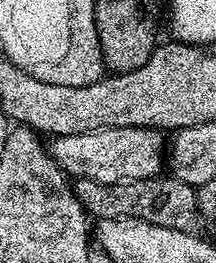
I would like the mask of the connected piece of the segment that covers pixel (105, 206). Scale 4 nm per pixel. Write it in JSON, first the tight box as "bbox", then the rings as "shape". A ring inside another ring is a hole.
{"bbox":[72,175,199,233],"shape":[[[158,175],[142,181],[124,181],[114,185],[78,177],[72,182],[72,187],[73,194],[85,208],[86,214],[97,221],[122,221],[130,217],[184,233],[194,232],[199,225],[196,188],[172,175]]]}

